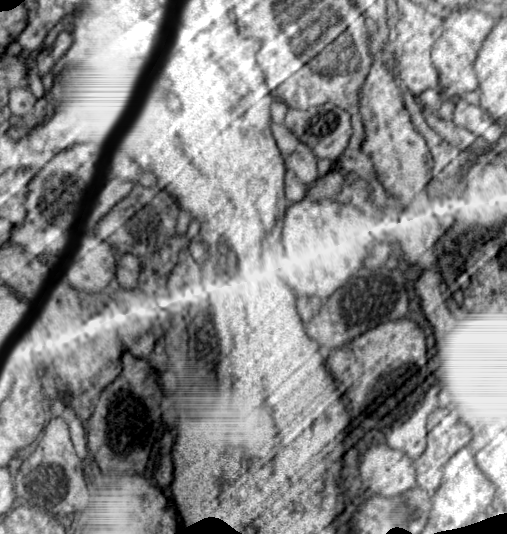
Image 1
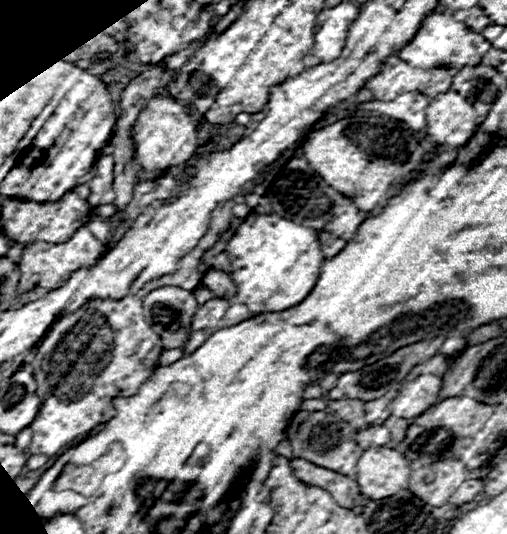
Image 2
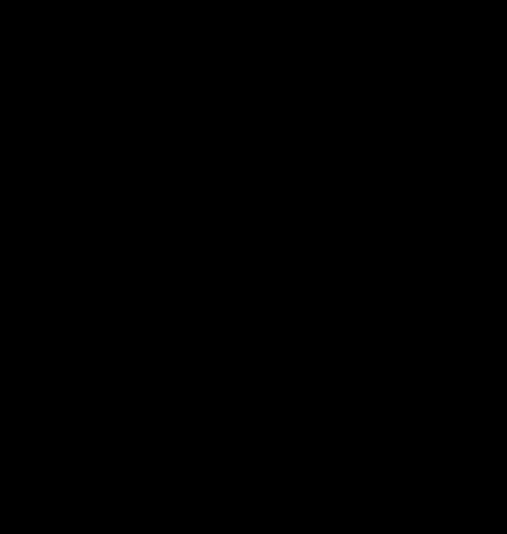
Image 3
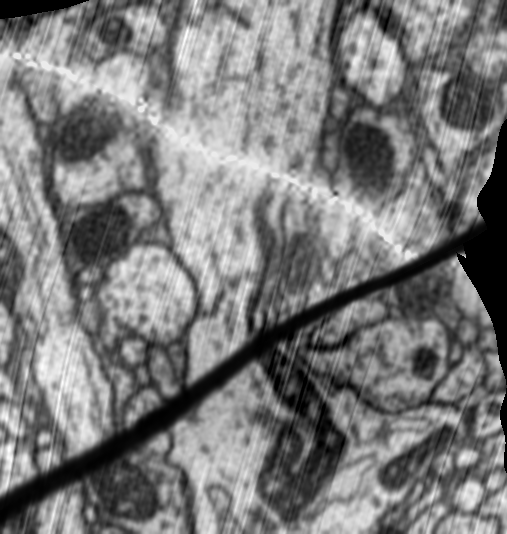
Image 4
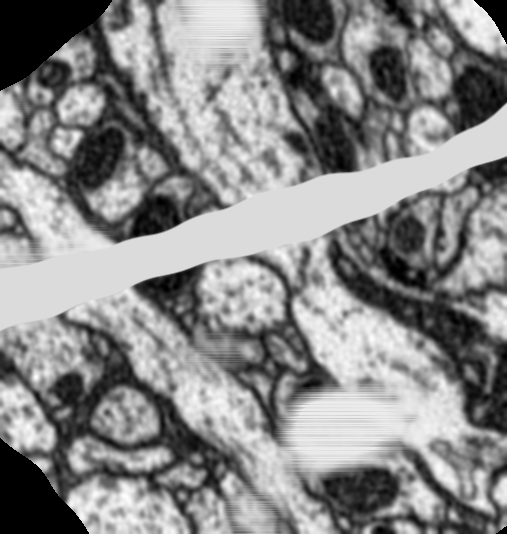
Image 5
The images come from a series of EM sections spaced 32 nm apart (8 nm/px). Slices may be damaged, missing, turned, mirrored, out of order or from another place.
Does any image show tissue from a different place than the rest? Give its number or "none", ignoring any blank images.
none

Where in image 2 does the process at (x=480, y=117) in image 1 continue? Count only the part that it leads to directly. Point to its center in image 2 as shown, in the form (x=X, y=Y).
(x=101, y=189)

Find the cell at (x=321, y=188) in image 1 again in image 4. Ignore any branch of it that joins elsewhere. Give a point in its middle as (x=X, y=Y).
(x=133, y=351)

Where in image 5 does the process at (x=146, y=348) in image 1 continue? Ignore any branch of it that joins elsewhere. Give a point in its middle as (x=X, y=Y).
(x=337, y=84)

